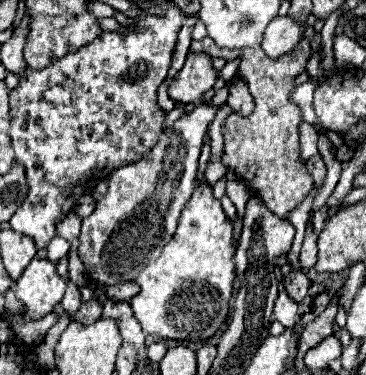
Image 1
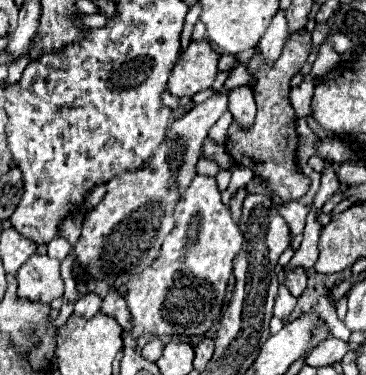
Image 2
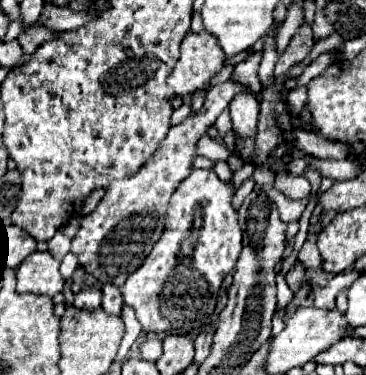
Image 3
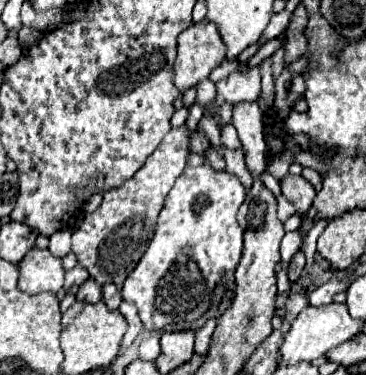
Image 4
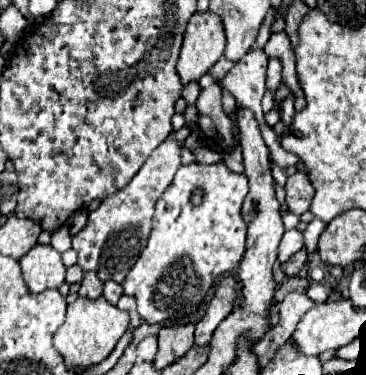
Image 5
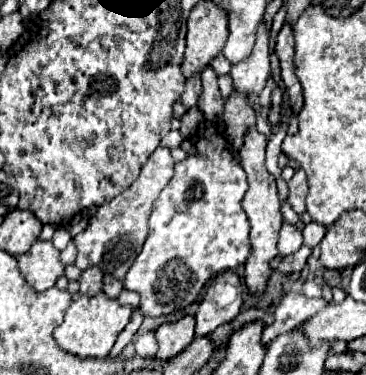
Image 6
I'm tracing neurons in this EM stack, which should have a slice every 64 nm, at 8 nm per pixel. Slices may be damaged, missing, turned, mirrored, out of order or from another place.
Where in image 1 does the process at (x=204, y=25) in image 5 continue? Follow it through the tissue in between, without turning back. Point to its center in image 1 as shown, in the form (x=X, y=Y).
(x=198, y=77)

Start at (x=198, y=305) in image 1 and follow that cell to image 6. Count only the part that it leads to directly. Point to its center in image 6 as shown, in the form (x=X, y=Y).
(x=197, y=228)

